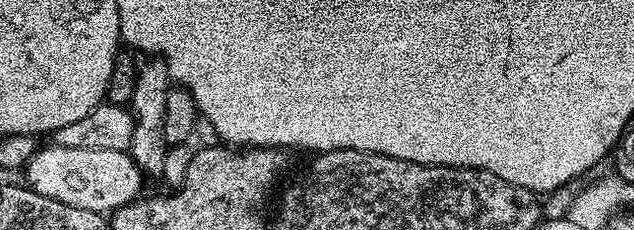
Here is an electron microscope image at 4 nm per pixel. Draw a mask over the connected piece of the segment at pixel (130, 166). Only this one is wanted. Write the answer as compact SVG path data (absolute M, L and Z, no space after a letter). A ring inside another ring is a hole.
M54 144L50 148L39 147L26 162L25 183L33 192L44 194L53 200L76 206L80 210L92 210L103 214L113 213L114 209L139 199L142 188L143 169L129 151L114 149L70 149Z

